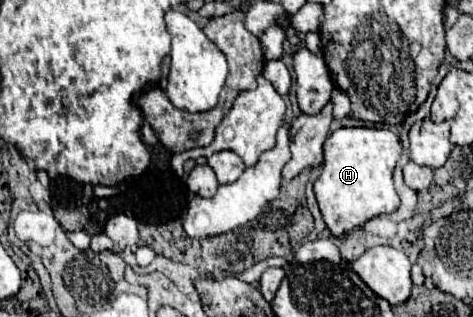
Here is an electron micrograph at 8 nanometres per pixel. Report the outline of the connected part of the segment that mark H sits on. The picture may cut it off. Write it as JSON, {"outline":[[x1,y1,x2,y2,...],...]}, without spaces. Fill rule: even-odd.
{"outline":[[340,127,326,139,324,167,314,183,314,193,326,227,334,235,362,227,372,217,398,209,400,199,394,189,392,173,400,153,402,143,398,135,386,127]]}

